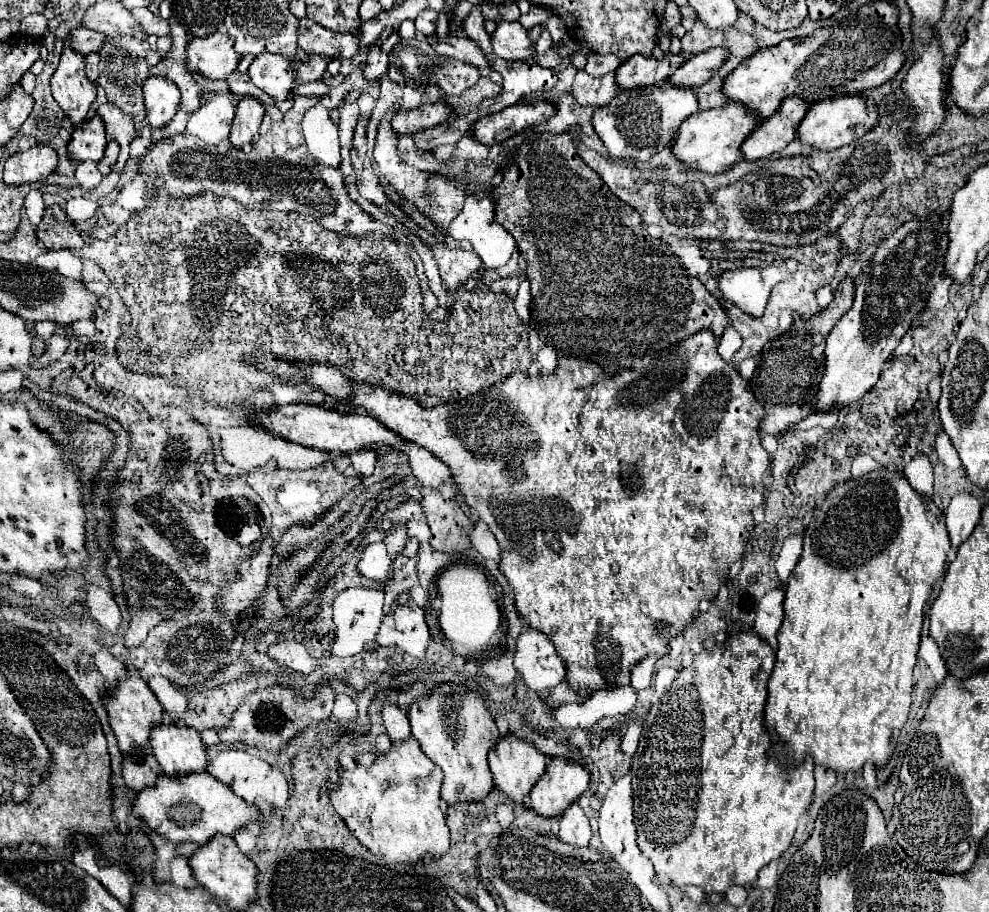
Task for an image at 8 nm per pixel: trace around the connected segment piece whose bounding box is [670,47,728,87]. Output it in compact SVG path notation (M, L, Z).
M714 47L702 53L692 55L680 69L674 71L670 83L676 87L698 87L710 81L710 77L724 65L728 51L722 47Z

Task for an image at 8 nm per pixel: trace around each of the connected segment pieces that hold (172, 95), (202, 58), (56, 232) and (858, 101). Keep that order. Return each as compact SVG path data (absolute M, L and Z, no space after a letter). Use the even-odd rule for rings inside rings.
M150 75L144 81L144 107L152 127L164 127L180 105L178 87L168 77Z
M220 31L192 39L186 51L188 71L208 79L228 79L240 61L240 55L234 51L234 37Z
M52 205L46 209L36 233L48 251L80 249L84 245L80 233L76 231L72 221L66 217L66 213L58 205Z
M844 95L844 97L834 97L834 99L822 99L814 105L810 105L806 117L802 119L798 127L798 137L802 143L822 149L822 151L832 151L844 145L850 145L870 129L874 129L880 121L880 113L876 105L870 105L864 95Z

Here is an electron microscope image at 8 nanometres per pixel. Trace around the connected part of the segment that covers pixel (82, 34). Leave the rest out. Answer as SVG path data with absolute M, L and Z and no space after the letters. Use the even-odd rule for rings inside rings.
M82 27L82 29L74 29L70 33L70 41L72 41L72 47L76 51L88 55L88 53L98 53L104 47L106 35L100 35L96 31L92 31L92 29Z

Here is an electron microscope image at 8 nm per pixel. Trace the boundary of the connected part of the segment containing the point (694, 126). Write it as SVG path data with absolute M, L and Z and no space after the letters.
M730 101L718 109L698 111L682 123L672 151L678 159L682 159L690 167L702 169L710 175L718 175L718 173L726 171L728 167L732 167L734 163L744 159L740 145L754 131L758 121L760 121L760 117L752 109L744 107L742 103L734 103L734 101Z

